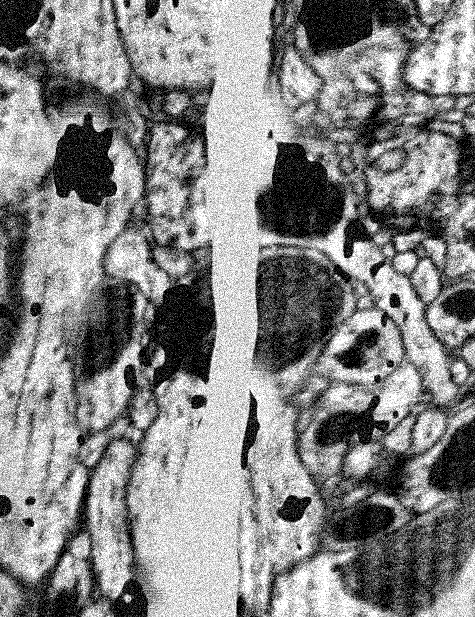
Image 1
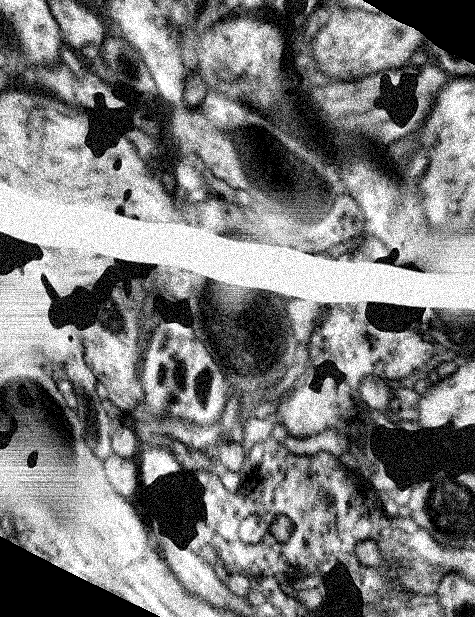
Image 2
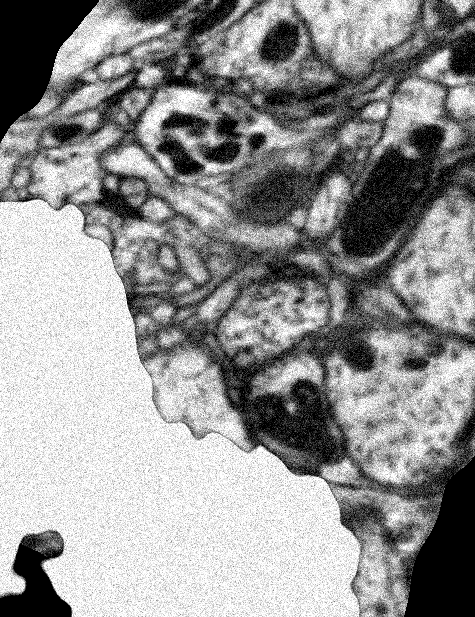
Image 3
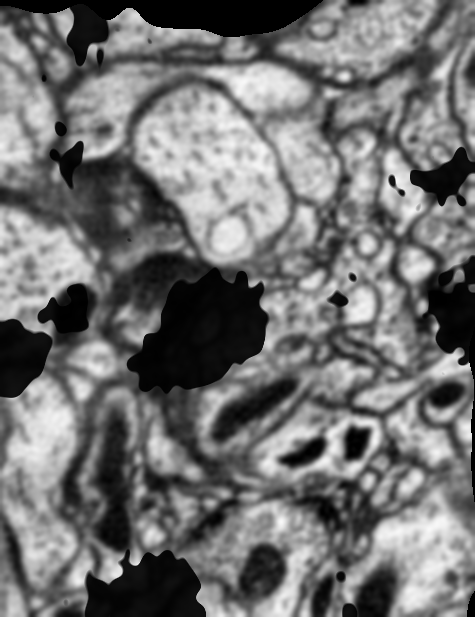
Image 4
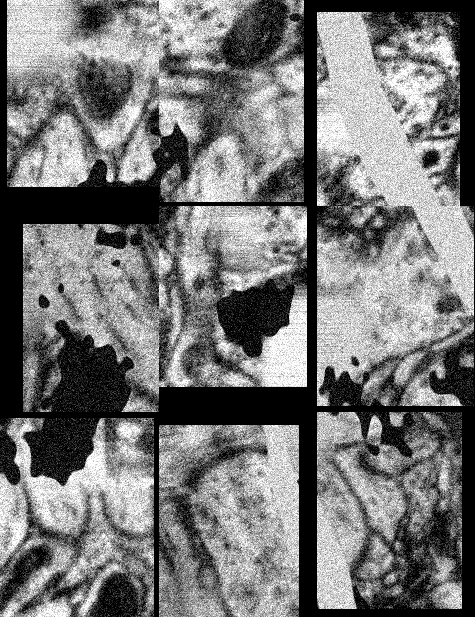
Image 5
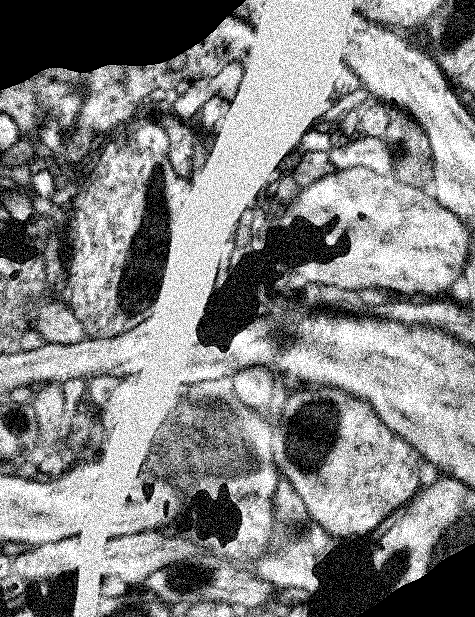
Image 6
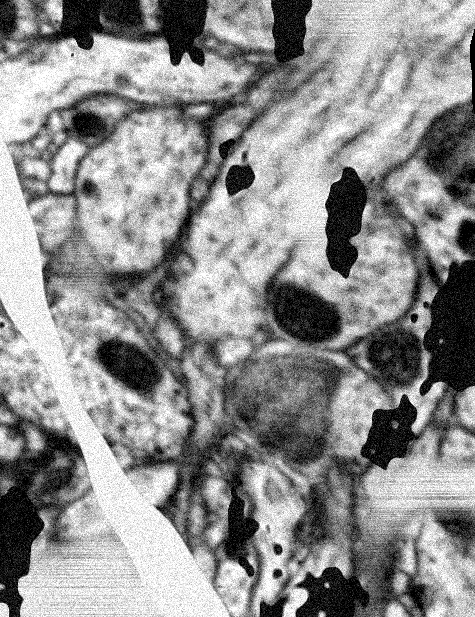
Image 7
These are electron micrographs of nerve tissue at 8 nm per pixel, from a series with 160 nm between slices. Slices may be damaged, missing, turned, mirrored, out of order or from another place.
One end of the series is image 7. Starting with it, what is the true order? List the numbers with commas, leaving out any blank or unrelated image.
7, 6, 5, 4, 3, 2, 1

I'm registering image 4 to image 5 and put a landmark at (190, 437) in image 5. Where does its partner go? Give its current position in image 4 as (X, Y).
(157, 94)

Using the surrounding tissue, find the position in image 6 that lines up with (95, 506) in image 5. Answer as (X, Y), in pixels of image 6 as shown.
(23, 472)

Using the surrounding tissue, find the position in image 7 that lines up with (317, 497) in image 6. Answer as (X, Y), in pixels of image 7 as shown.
(370, 320)

